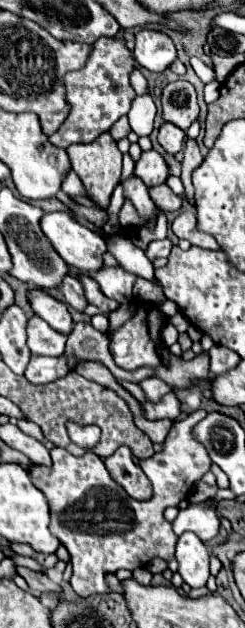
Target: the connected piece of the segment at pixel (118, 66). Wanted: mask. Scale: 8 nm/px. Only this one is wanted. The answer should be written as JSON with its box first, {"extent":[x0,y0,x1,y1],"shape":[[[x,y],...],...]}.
{"extent":[49,38,137,148],"shape":[[[99,38],[91,46],[91,54],[85,66],[77,72],[67,72],[63,76],[63,86],[71,110],[61,128],[53,136],[49,136],[49,142],[53,146],[67,148],[71,144],[93,142],[99,134],[109,132],[111,126],[129,112],[131,102],[137,96],[133,86],[129,84],[129,74],[133,72],[133,68],[135,62],[131,50],[123,42],[119,42],[117,38]]]}

